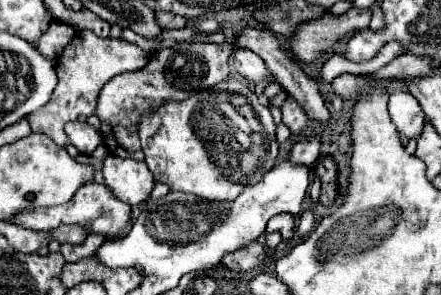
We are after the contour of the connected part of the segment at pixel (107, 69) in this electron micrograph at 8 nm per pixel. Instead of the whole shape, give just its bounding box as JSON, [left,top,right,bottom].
[28,30,150,146]

